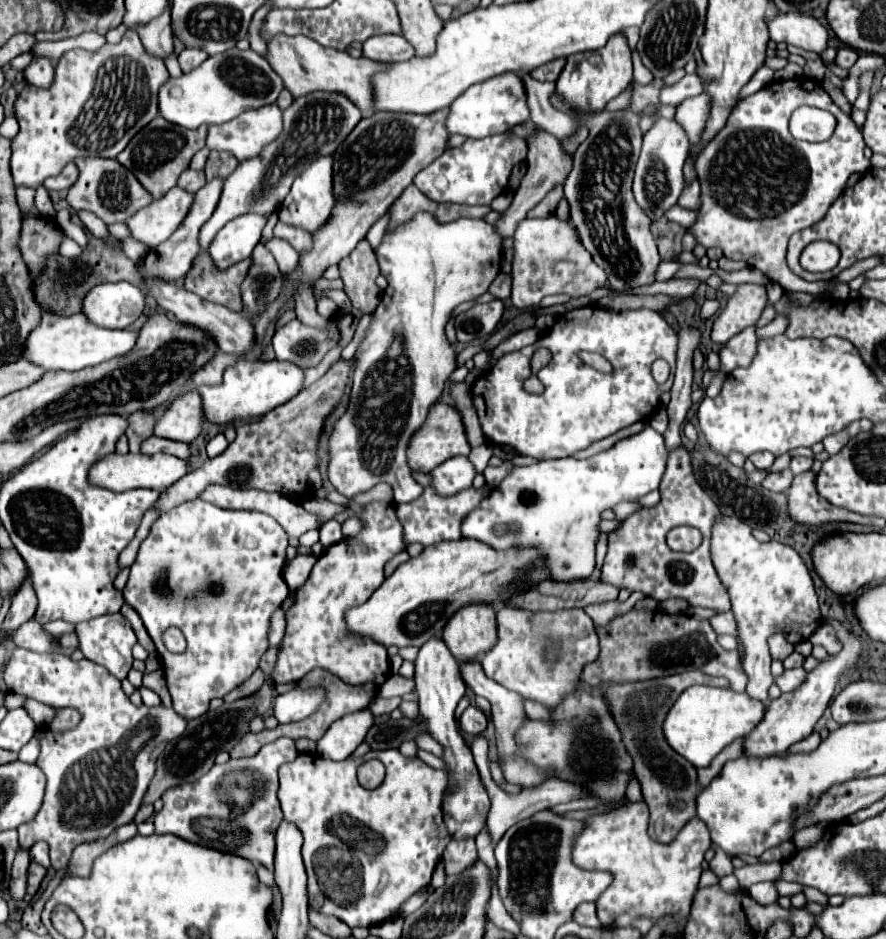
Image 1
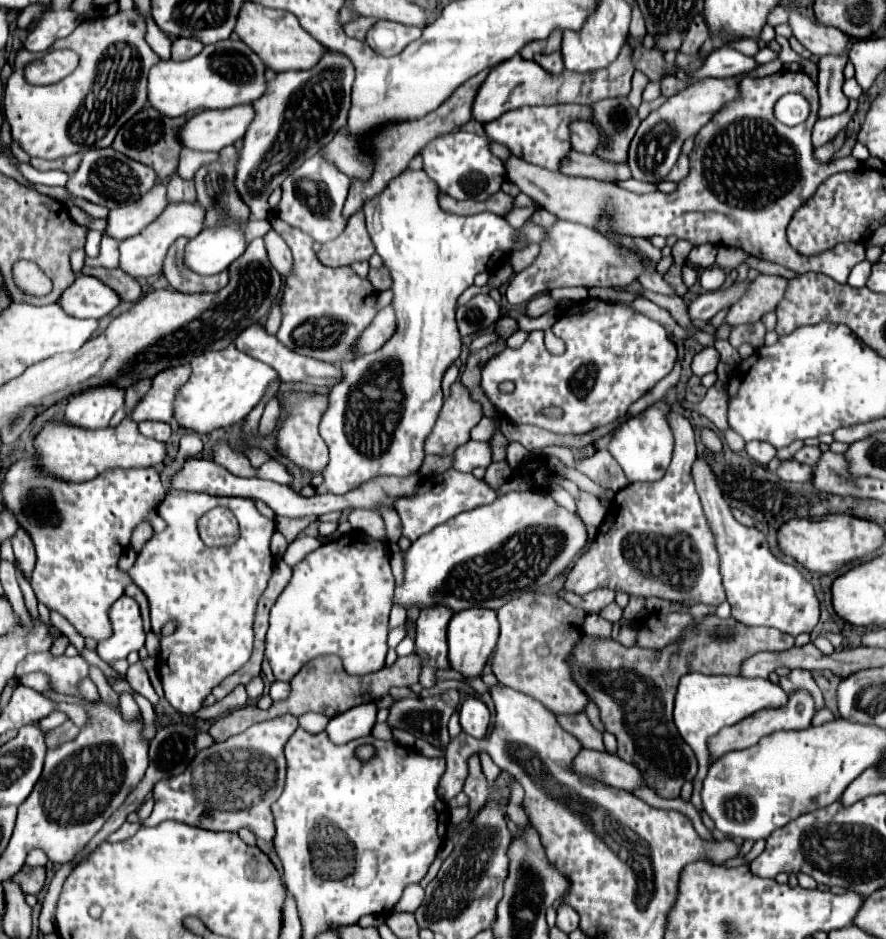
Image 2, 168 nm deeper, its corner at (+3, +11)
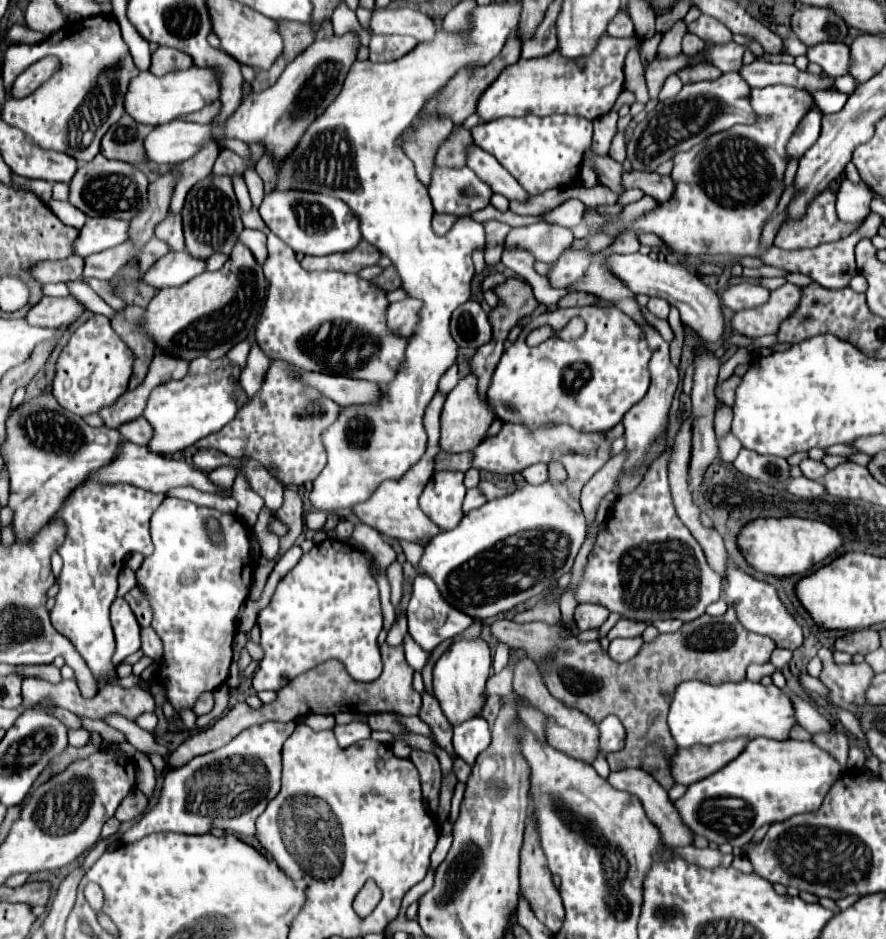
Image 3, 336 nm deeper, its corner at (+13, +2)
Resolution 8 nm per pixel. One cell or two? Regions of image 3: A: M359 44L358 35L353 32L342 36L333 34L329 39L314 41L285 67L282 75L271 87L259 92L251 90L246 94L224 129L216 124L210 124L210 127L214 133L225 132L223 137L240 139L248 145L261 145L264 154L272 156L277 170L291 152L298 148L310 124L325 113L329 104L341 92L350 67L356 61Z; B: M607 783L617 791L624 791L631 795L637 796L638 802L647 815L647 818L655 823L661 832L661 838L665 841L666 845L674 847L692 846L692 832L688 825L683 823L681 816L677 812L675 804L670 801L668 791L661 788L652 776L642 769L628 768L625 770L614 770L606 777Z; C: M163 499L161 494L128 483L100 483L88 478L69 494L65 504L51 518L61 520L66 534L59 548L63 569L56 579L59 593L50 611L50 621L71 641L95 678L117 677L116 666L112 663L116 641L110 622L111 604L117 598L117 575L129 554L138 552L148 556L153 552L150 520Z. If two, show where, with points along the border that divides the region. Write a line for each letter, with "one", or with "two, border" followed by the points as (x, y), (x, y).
A: one
B: one
C: one

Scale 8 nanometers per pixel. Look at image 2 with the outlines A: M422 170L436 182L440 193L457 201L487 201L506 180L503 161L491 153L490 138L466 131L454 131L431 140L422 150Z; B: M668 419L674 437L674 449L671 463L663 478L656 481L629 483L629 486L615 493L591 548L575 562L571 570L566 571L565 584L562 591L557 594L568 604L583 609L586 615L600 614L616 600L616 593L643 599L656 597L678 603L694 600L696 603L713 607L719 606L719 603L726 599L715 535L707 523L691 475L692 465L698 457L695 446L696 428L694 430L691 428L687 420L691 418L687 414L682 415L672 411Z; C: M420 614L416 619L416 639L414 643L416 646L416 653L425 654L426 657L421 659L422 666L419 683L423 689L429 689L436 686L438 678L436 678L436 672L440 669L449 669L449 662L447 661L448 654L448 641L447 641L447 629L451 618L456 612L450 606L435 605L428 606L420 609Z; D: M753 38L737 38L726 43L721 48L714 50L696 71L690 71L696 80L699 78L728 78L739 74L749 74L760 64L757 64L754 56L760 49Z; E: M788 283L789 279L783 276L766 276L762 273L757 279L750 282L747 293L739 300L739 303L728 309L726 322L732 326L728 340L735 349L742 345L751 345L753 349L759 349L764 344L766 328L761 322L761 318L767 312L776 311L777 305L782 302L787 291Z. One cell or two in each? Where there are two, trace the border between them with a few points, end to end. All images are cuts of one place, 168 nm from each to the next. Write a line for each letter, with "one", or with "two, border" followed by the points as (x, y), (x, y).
A: one
B: two, border (562, 591), (581, 594), (595, 588), (605, 587), (615, 593)
C: one
D: two, border (725, 45), (739, 51), (752, 57)
E: two, border (760, 321), (746, 323), (732, 327)

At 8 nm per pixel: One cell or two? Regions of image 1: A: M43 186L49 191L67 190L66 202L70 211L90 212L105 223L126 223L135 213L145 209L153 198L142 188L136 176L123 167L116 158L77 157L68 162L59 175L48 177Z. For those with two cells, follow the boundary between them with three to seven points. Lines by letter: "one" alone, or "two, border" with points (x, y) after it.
A: two, border (73, 161), (78, 173), (74, 182), (66, 189)

